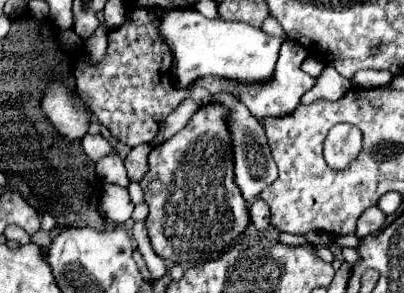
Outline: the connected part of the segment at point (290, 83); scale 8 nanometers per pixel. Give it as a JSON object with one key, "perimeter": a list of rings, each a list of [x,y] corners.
{"perimeter":[[[293,40],[283,42],[279,64],[275,70],[275,80],[271,80],[271,84],[267,84],[267,88],[255,88],[255,84],[239,84],[237,80],[231,80],[239,88],[239,100],[251,110],[251,114],[255,118],[259,118],[263,122],[267,116],[285,116],[285,114],[293,112],[299,104],[299,98],[315,86],[315,78],[307,76],[301,70],[301,62],[305,60],[307,54],[309,52],[301,44],[295,44]]]}

